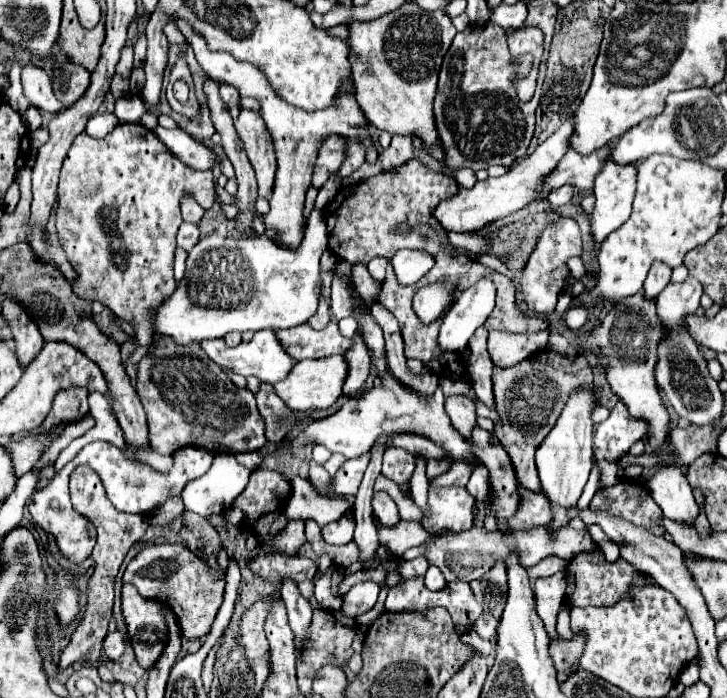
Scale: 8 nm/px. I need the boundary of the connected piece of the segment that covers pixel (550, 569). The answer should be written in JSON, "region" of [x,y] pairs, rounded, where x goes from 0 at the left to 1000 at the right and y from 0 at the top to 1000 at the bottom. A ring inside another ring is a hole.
{"region":[[[754,797],[748,802],[743,802],[743,808],[732,811],[732,814],[725,814],[728,828],[737,828],[737,825],[759,825],[770,817],[776,817],[781,808],[781,802],[776,799],[768,799],[768,797]]]}

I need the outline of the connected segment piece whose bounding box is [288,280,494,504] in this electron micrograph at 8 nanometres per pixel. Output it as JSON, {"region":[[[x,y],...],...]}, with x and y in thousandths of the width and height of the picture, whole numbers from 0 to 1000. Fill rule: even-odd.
{"region":[[[479,401],[479,407],[481,407],[481,424],[487,430],[487,456],[492,461],[492,476],[498,479],[498,487],[509,501],[509,510],[514,516],[514,524],[523,536],[525,550],[512,553],[509,559],[498,562],[495,567],[481,567],[465,590],[459,590],[448,599],[440,599],[440,602],[429,602],[424,610],[418,610],[413,616],[413,622],[404,630],[396,633],[396,639],[399,642],[415,642],[415,639],[424,639],[424,636],[426,639],[440,636],[440,639],[451,642],[454,648],[470,648],[476,656],[487,656],[487,653],[495,653],[498,648],[506,648],[514,639],[514,633],[525,625],[539,628],[539,625],[547,625],[547,622],[575,622],[575,625],[583,625],[583,628],[594,630],[597,636],[605,636],[622,659],[630,659],[630,662],[641,659],[649,668],[649,682],[641,693],[641,702],[655,716],[660,716],[663,722],[674,722],[680,716],[680,705],[677,705],[671,670],[652,659],[646,633],[638,630],[638,625],[622,610],[622,605],[619,605],[619,599],[611,587],[608,559],[602,556],[594,567],[583,567],[583,564],[556,553],[553,547],[547,547],[539,539],[539,533],[534,527],[534,516],[531,516],[525,470],[514,458],[509,441],[503,438],[503,433],[492,421],[492,415],[487,413],[487,404]]]}

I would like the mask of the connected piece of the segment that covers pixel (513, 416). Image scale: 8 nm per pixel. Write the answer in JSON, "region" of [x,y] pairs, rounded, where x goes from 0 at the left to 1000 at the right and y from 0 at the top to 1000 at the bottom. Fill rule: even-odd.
{"region":[[[751,501],[743,504],[743,533],[721,533],[715,530],[715,524],[696,530],[680,527],[677,547],[682,567],[682,590],[688,593],[688,605],[680,607],[680,619],[704,656],[713,691],[732,705],[743,705],[737,665],[735,665],[735,645],[762,613],[784,564],[790,559],[814,556],[814,530],[803,510],[787,519],[770,507]]]}

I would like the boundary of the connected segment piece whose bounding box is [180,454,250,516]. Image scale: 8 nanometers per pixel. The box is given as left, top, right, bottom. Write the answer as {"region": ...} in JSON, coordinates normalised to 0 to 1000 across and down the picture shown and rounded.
{"region":[[[305,650],[294,656],[292,670],[281,682],[261,688],[253,696],[248,713],[256,731],[275,739],[311,734],[316,728],[316,716],[338,699],[341,682],[344,673],[327,665],[322,650]]]}

